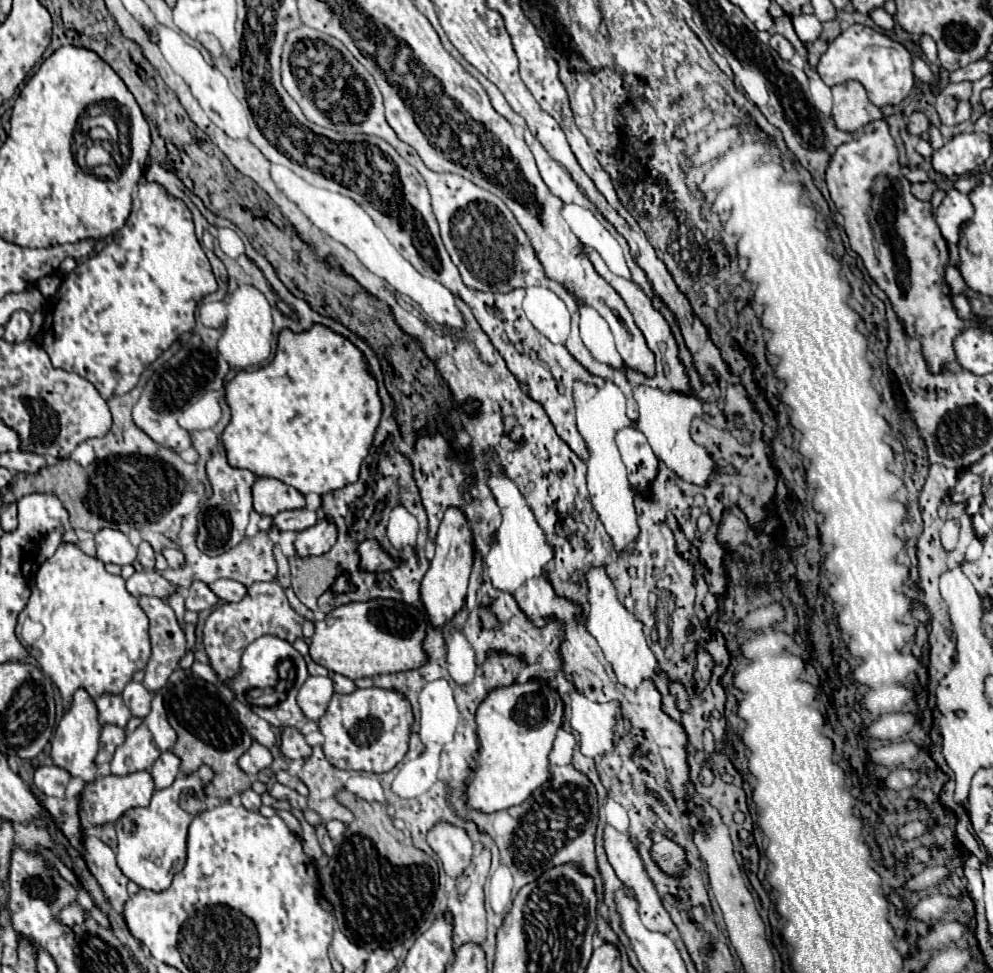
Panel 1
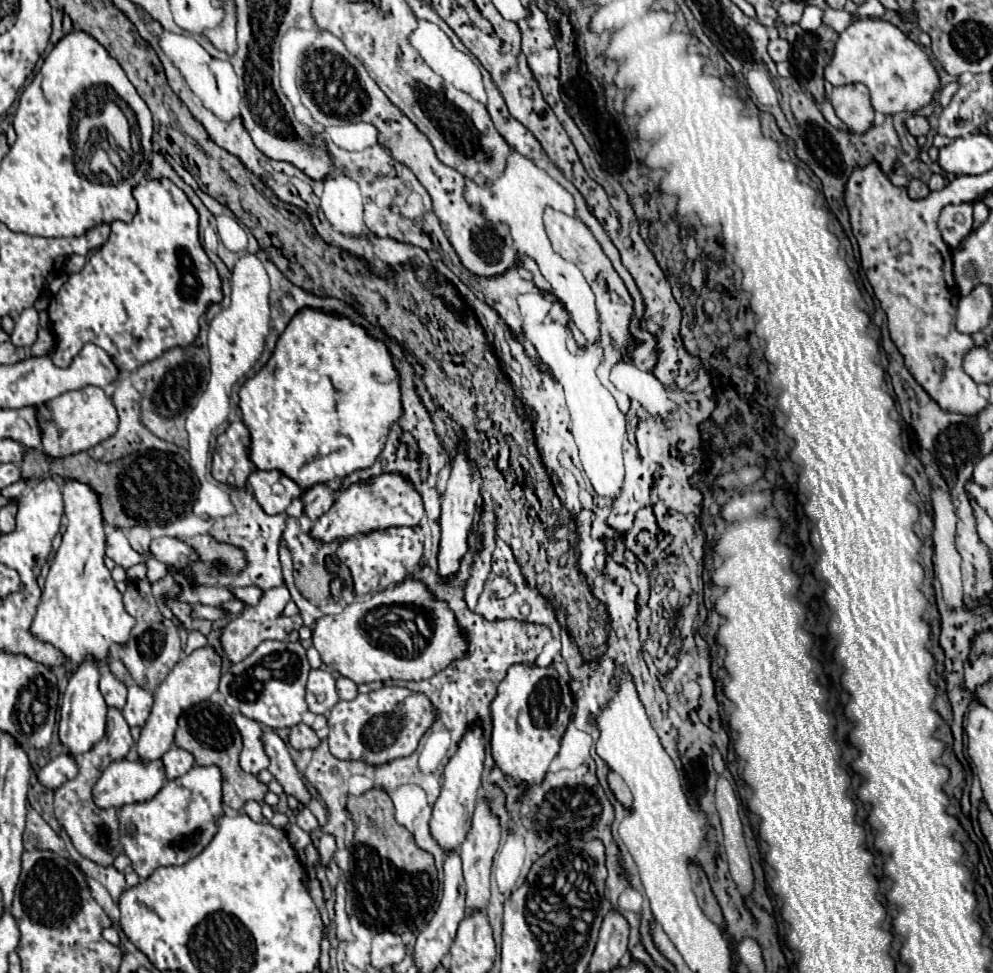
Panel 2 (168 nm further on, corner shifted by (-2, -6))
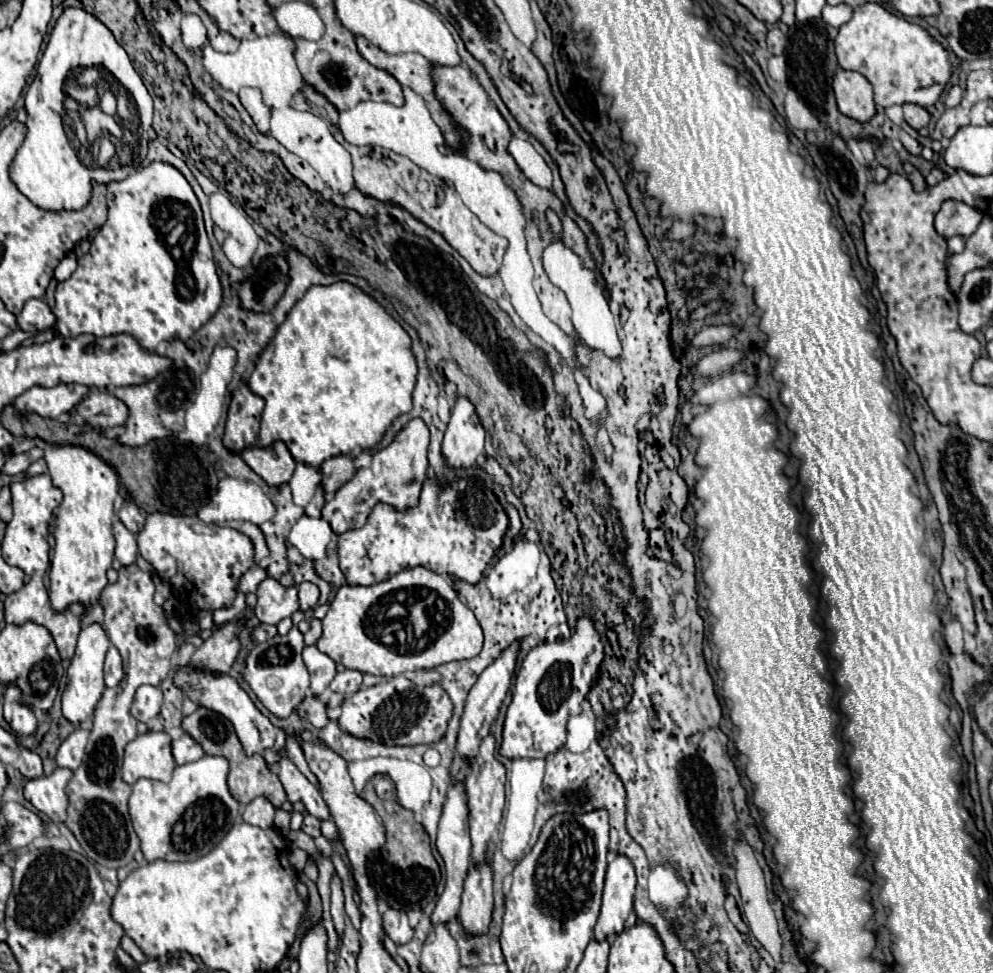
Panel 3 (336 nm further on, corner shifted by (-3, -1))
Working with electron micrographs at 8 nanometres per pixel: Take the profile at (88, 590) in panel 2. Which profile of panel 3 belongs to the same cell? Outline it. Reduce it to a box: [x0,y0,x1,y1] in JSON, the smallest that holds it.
[25,438,119,614]

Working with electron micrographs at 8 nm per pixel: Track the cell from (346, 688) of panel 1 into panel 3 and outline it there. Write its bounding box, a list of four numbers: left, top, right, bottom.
[331,670,361,694]

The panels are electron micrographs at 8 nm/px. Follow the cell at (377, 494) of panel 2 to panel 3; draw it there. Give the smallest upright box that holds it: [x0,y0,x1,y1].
[323,420,429,534]

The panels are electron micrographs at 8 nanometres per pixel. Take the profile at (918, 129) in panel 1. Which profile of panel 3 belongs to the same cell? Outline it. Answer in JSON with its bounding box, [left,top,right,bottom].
[903,104,931,130]

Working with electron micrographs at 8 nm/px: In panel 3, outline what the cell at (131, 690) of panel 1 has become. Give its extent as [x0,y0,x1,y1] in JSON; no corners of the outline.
[131,686,163,722]

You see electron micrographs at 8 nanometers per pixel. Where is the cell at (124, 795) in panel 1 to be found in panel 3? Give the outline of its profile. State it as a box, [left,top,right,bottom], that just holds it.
[123,732,175,784]

